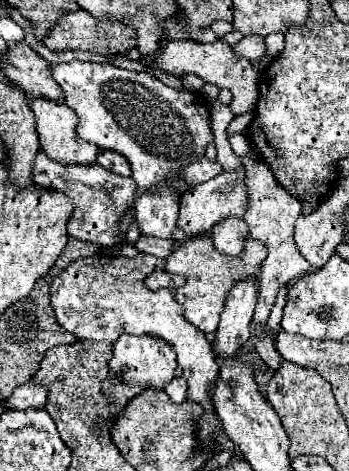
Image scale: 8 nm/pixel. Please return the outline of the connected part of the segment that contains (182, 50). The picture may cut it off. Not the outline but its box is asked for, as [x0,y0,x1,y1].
[142,40,260,116]

